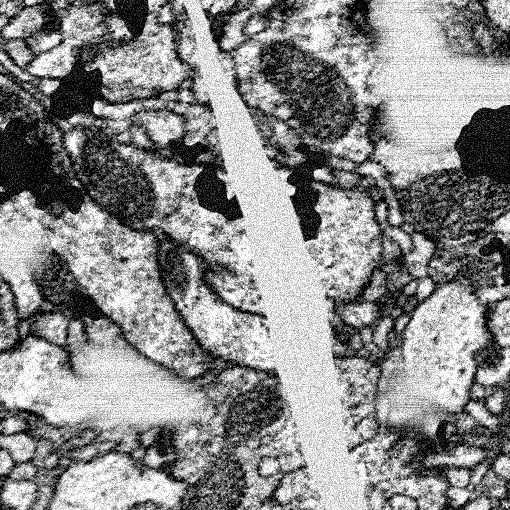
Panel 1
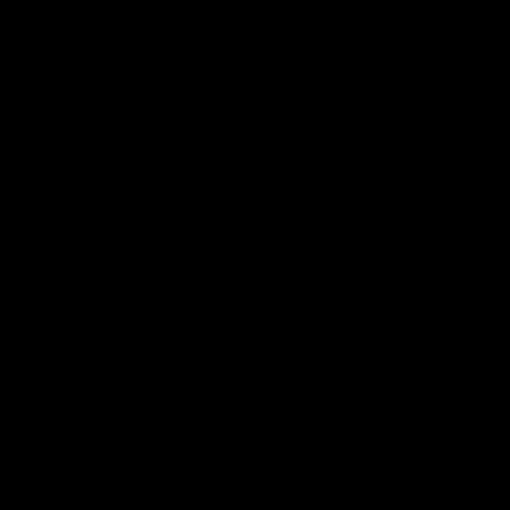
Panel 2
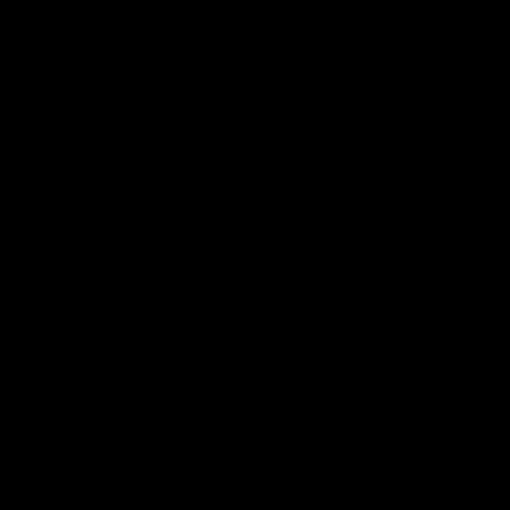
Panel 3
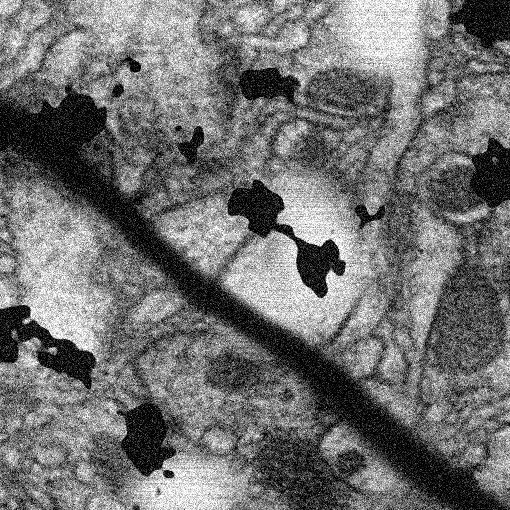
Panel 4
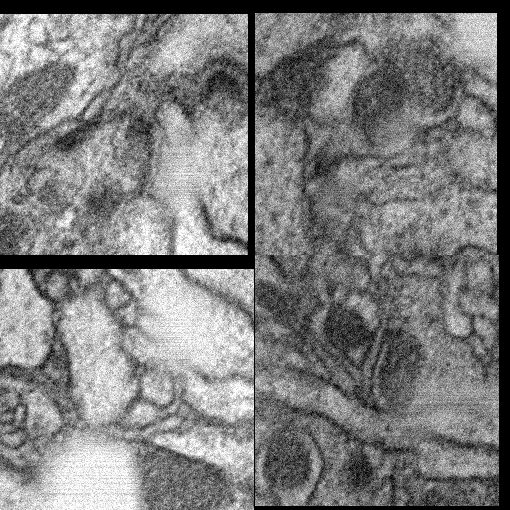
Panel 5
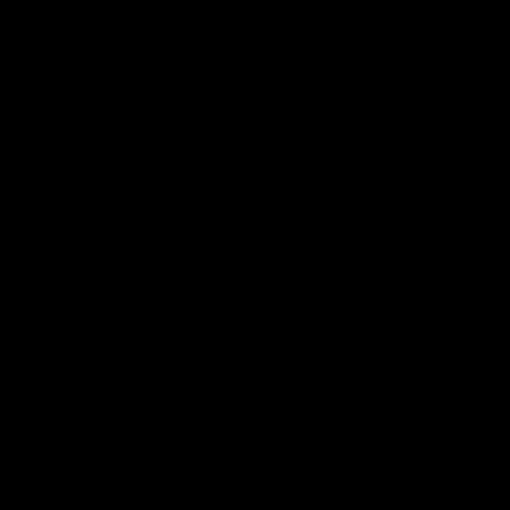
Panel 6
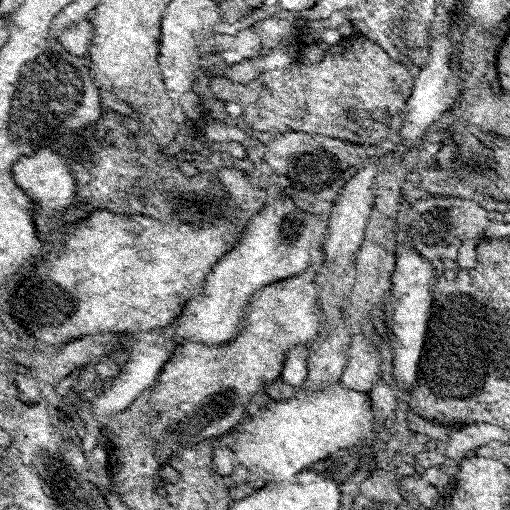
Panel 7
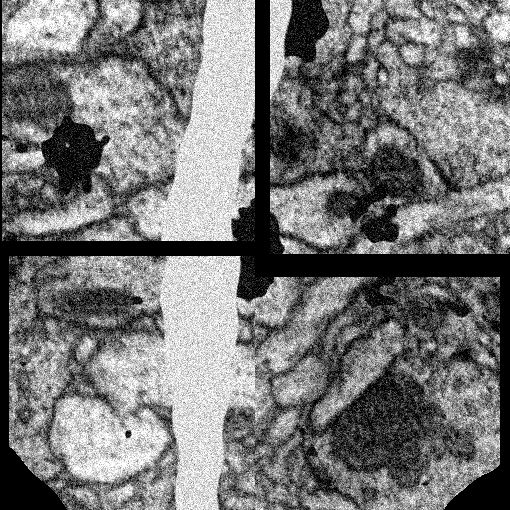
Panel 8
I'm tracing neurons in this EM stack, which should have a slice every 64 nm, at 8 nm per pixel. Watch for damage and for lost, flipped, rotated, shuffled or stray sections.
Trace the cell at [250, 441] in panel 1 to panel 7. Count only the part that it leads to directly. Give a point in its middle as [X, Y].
[199, 502]

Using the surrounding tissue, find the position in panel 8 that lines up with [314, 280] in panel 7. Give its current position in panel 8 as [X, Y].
[311, 285]

